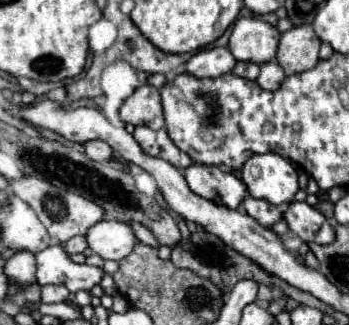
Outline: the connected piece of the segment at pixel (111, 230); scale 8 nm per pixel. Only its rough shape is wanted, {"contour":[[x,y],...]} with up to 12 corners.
{"contour":[[99,221],[87,243],[103,259],[121,261],[139,243],[131,225]]}

